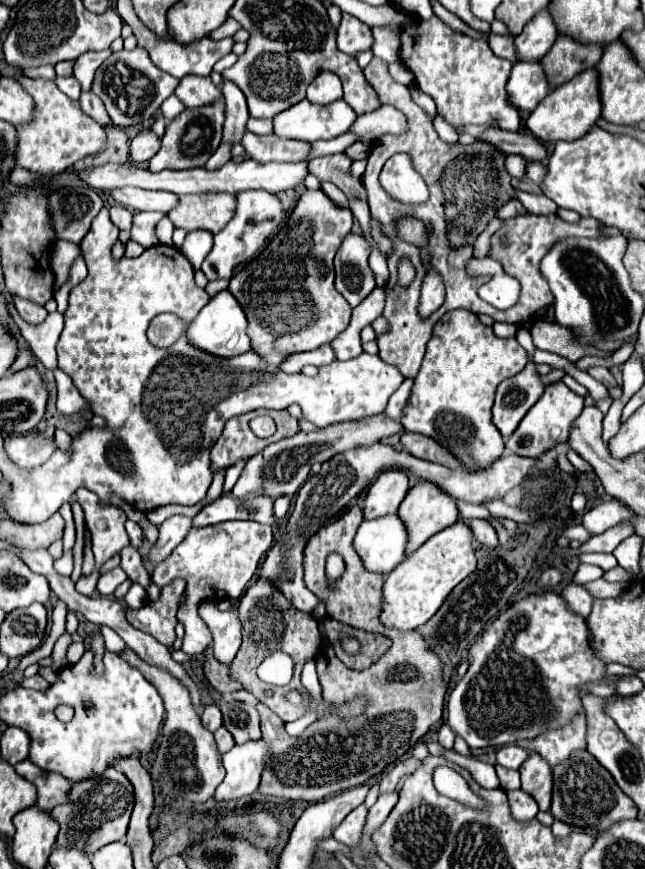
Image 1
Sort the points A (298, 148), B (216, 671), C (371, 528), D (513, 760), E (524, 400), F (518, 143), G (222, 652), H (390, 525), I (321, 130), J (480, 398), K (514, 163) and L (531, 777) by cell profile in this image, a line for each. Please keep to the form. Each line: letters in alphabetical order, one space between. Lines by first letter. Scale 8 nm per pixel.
A
B
C H
D
E
F
G
I
J
K
L

